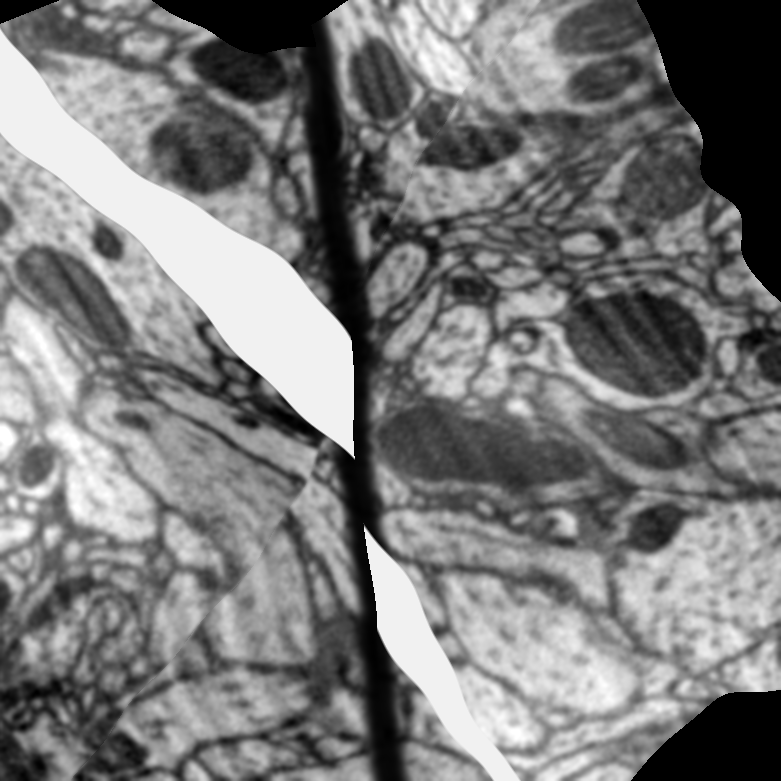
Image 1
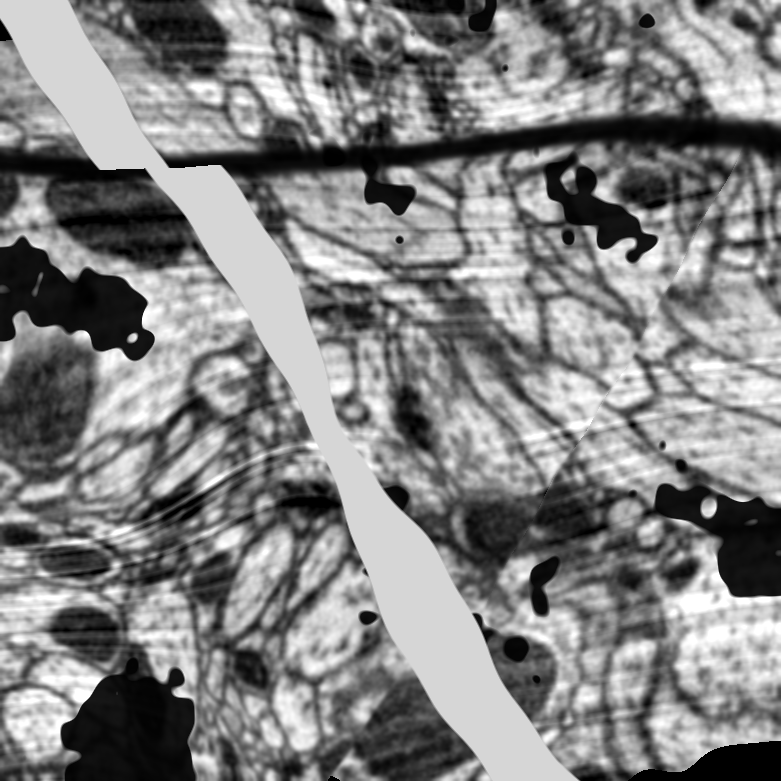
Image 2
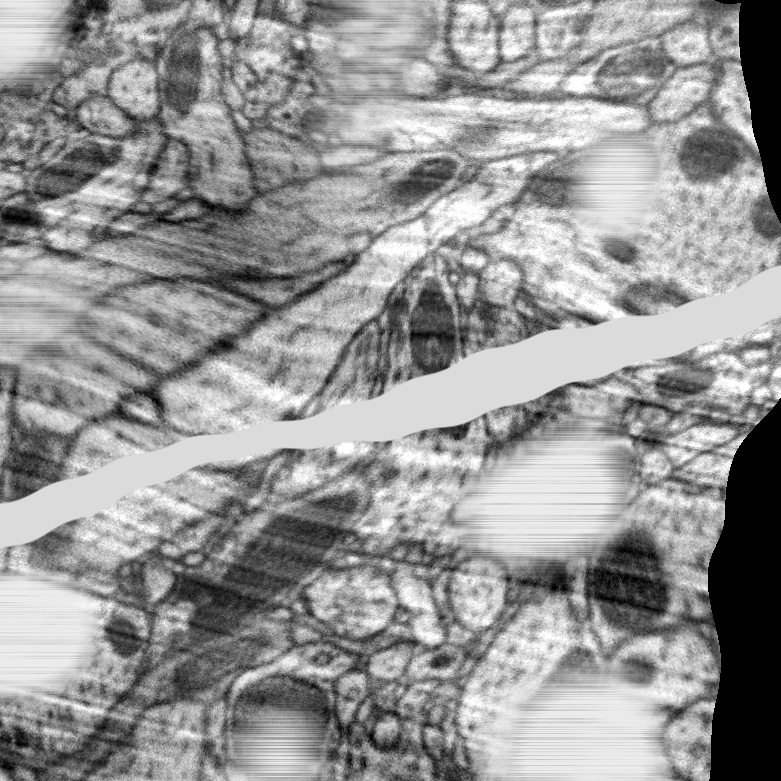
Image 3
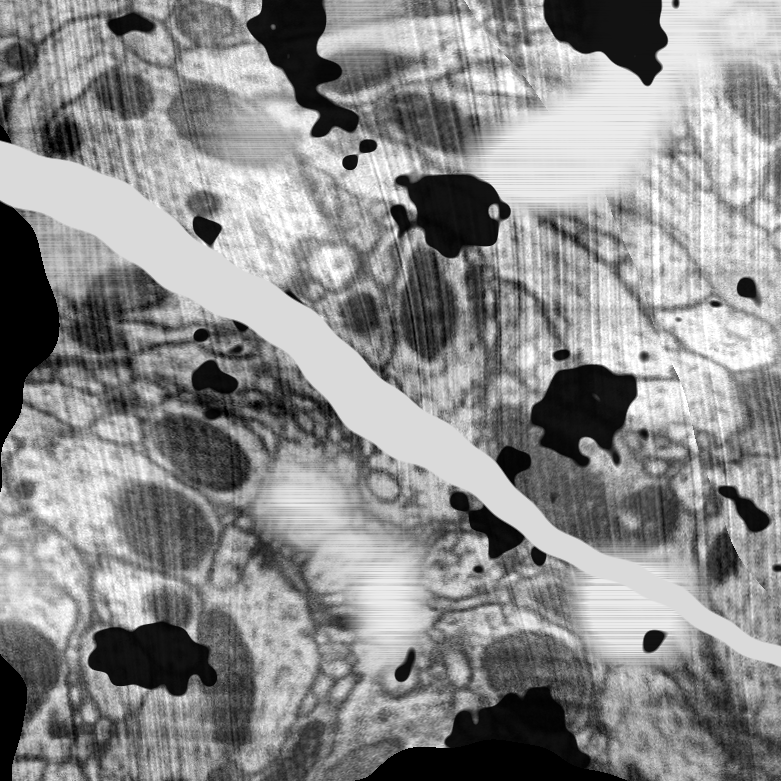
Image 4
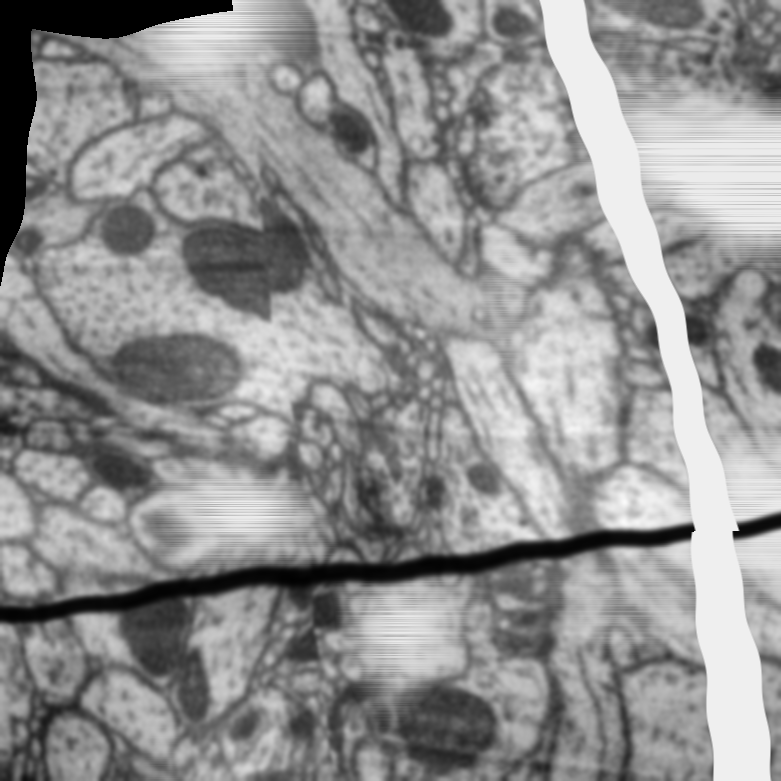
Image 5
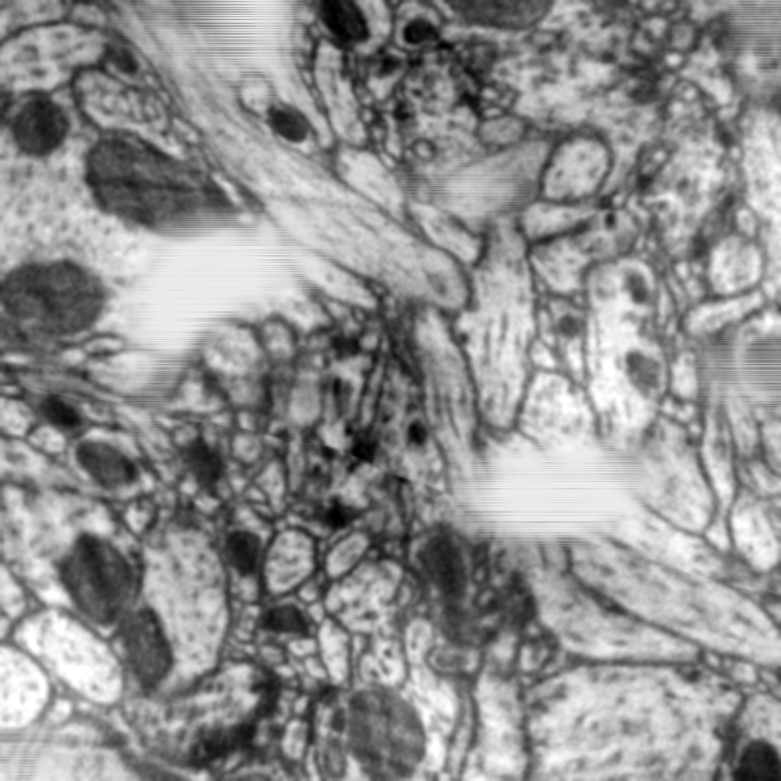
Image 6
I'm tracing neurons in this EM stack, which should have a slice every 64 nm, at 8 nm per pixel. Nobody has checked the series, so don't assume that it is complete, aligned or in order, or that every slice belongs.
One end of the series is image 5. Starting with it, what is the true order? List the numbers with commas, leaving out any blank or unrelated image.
5, 6, 2, 1, 3, 4

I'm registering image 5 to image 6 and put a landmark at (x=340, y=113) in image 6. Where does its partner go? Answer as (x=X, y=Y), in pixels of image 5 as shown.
(x=409, y=107)

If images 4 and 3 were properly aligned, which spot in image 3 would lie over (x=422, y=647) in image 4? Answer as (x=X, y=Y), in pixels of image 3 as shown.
(x=376, y=694)

